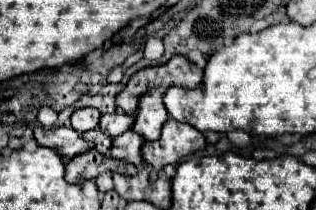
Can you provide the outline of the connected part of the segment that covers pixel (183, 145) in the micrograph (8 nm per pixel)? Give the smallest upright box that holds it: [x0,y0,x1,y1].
[142,119,206,171]

